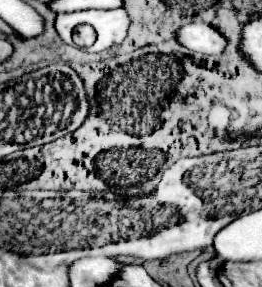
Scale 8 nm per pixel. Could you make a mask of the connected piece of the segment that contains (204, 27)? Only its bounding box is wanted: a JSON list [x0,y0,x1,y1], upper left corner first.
[179,23,227,55]

